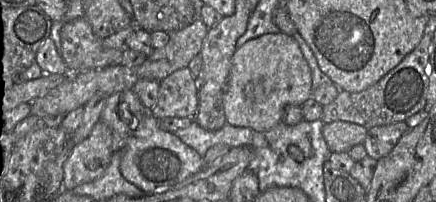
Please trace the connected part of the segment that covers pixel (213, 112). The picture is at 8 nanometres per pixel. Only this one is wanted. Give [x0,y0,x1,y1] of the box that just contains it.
[195,81,225,131]

